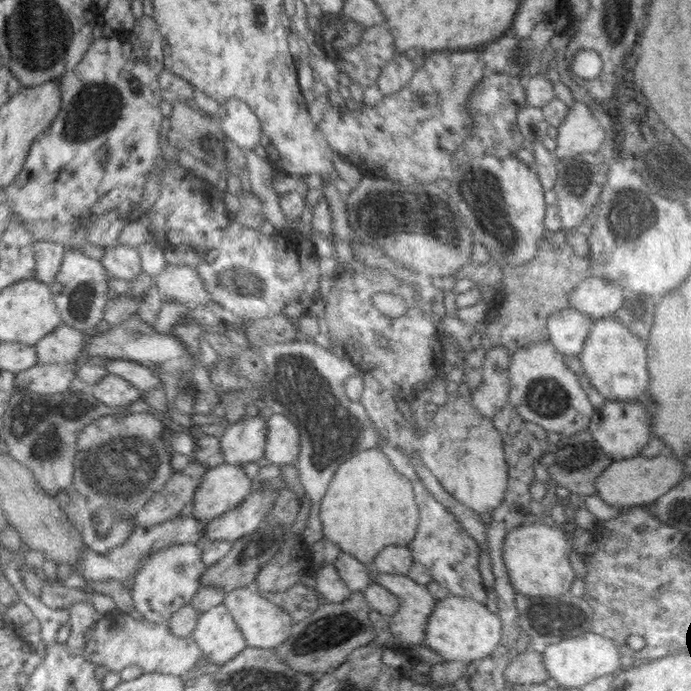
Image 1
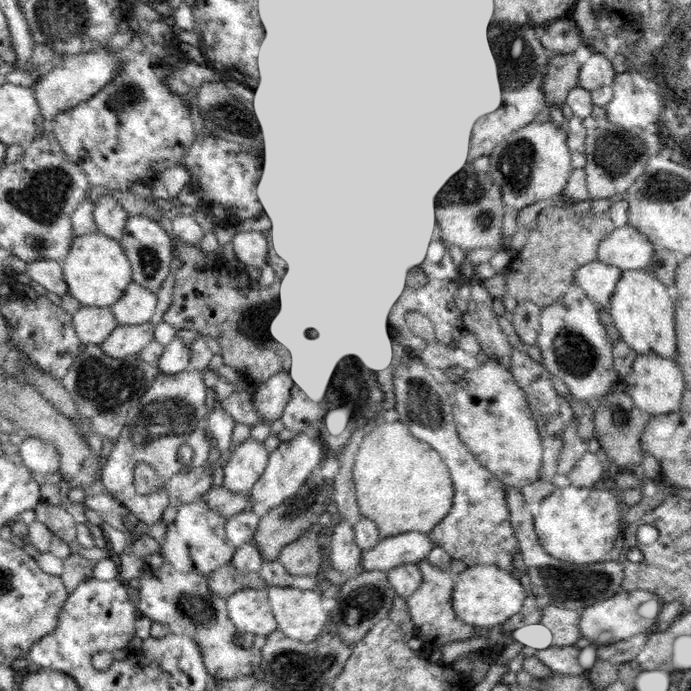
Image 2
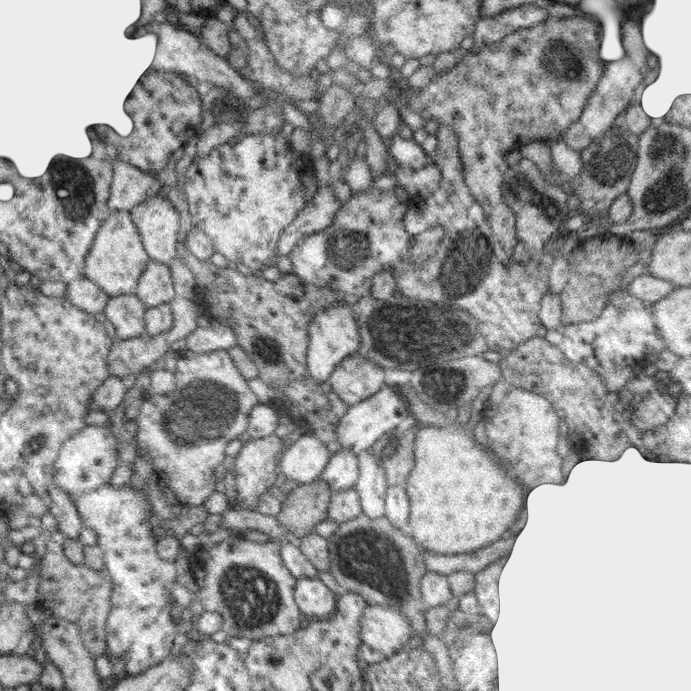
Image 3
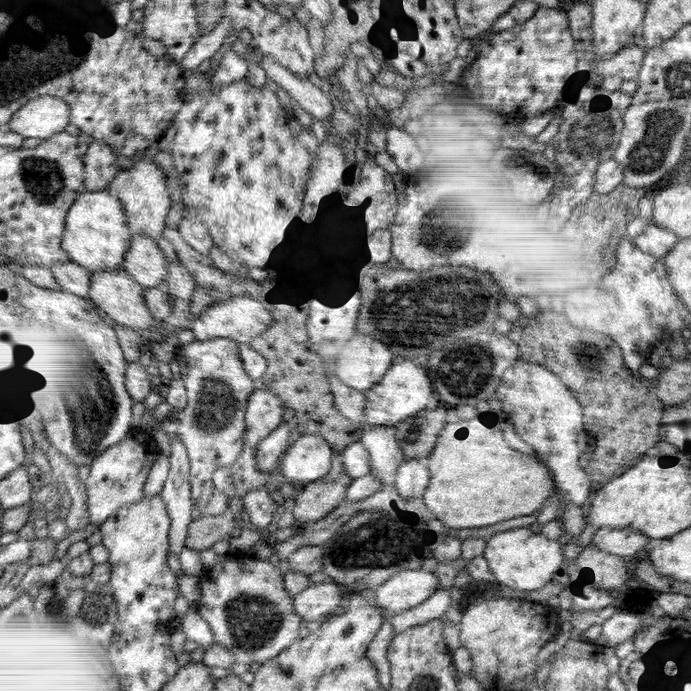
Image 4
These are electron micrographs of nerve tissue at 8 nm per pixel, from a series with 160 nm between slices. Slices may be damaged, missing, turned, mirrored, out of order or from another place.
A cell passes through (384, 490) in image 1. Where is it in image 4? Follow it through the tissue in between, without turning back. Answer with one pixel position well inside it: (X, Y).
(477, 483)

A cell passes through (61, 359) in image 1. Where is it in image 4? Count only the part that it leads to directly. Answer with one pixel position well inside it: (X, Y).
(147, 262)

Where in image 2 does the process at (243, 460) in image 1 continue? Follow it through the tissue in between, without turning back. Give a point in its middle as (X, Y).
(270, 400)

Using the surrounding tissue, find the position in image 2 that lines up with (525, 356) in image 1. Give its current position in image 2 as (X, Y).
(542, 317)

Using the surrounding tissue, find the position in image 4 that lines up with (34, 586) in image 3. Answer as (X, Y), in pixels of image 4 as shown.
(37, 603)

